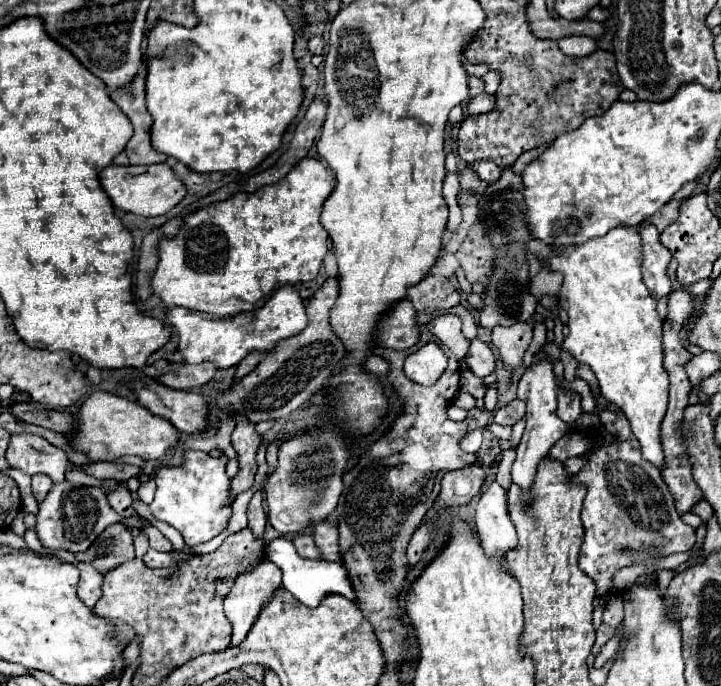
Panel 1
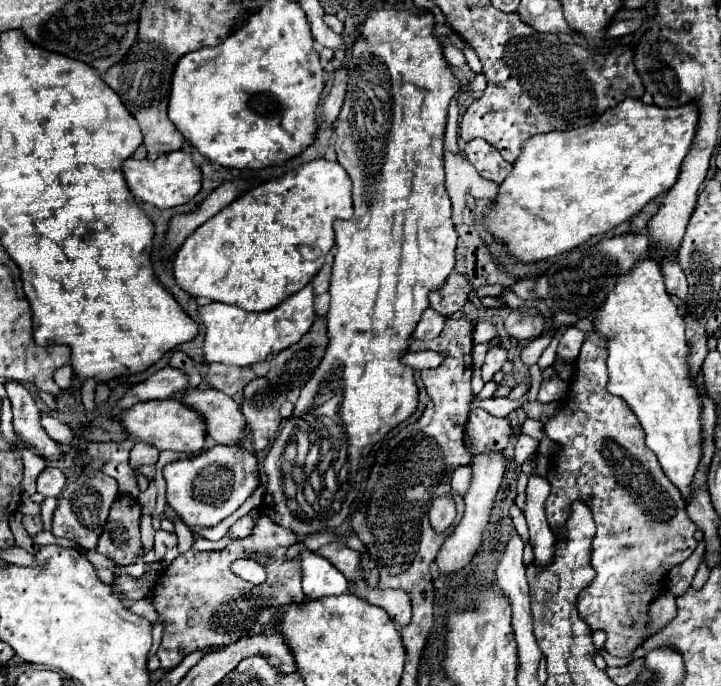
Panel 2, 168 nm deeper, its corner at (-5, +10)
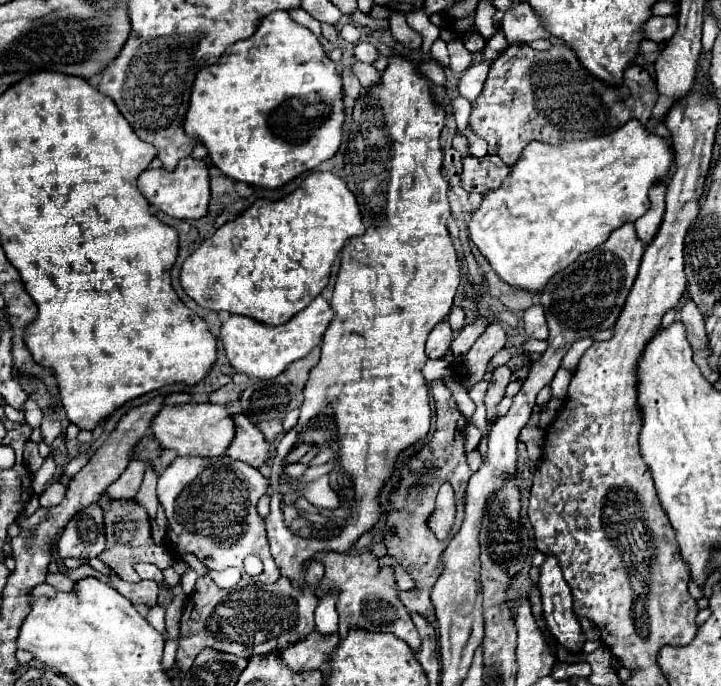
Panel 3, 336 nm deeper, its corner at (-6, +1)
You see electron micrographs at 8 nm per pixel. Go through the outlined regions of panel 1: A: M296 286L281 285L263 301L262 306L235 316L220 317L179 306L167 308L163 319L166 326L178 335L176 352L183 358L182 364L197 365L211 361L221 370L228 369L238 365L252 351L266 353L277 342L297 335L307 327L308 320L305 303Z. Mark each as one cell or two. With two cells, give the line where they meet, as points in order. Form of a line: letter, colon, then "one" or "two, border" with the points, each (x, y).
A: one

